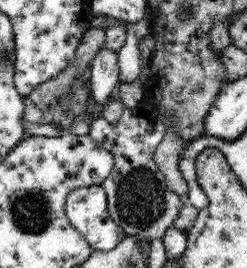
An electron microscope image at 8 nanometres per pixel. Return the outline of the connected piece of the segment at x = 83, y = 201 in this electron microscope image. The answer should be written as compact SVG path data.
M101 185L75 189L66 198L64 210L70 224L93 250L112 250L125 237L122 228L111 219L108 197Z

